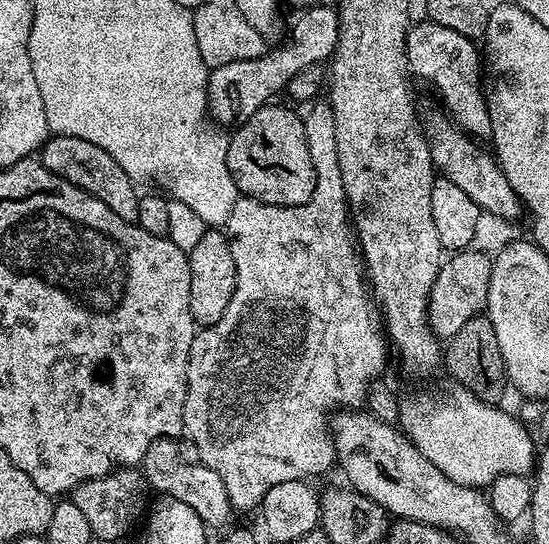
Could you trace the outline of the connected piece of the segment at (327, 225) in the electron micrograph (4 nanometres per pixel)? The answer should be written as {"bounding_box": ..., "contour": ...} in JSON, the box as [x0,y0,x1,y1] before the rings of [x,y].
{"bounding_box":[183,101,387,513],"contour":[[[317,101],[317,102],[314,102],[314,103],[313,103],[313,104],[312,104],[312,106],[310,106],[310,107],[309,107],[309,108],[308,108],[308,110],[309,110],[309,109],[310,109],[310,111],[309,111],[309,112],[307,112],[307,113],[306,113],[306,112],[304,112],[304,115],[303,115],[303,118],[304,118],[304,121],[305,121],[305,132],[306,132],[306,133],[307,133],[307,149],[311,149],[311,157],[312,157],[312,158],[313,158],[313,167],[314,167],[314,169],[315,169],[315,170],[316,170],[316,171],[317,171],[317,184],[316,184],[316,185],[315,185],[315,189],[314,189],[314,190],[313,190],[313,192],[312,192],[312,193],[311,193],[311,197],[310,197],[310,198],[309,198],[309,200],[308,200],[308,201],[306,201],[306,202],[305,202],[305,203],[304,203],[304,204],[303,204],[303,205],[295,205],[295,206],[294,206],[294,207],[276,207],[276,205],[275,205],[275,204],[273,204],[273,203],[260,203],[260,201],[259,201],[259,200],[257,200],[257,199],[250,199],[250,198],[248,198],[248,197],[241,197],[241,198],[238,198],[238,201],[237,201],[237,203],[236,203],[236,205],[235,205],[235,206],[233,206],[233,208],[232,208],[232,209],[231,209],[231,217],[230,217],[230,218],[229,218],[229,220],[228,220],[228,221],[227,221],[227,222],[225,222],[225,225],[224,225],[224,228],[223,228],[223,230],[224,230],[224,232],[225,232],[225,234],[226,234],[226,235],[228,235],[228,237],[229,237],[229,244],[230,244],[230,245],[231,245],[231,257],[235,257],[235,265],[236,265],[236,266],[237,266],[237,284],[236,284],[236,285],[235,285],[235,293],[234,293],[234,294],[233,294],[233,296],[232,296],[232,297],[231,297],[231,305],[227,305],[227,313],[223,313],[223,317],[219,317],[219,321],[215,321],[215,322],[214,322],[214,323],[213,323],[213,324],[211,324],[211,325],[210,325],[210,326],[209,326],[209,327],[201,327],[201,328],[200,328],[200,330],[198,330],[198,331],[197,331],[197,332],[196,332],[196,334],[194,334],[194,336],[193,336],[193,340],[192,340],[192,341],[191,341],[191,357],[190,357],[190,358],[189,358],[189,360],[188,360],[188,361],[187,361],[187,401],[183,401],[183,425],[184,425],[184,426],[185,426],[185,430],[184,430],[184,434],[185,434],[185,435],[186,435],[186,436],[187,436],[187,437],[188,437],[188,439],[190,439],[190,440],[191,440],[191,442],[192,442],[192,443],[193,443],[193,444],[194,444],[194,445],[196,445],[196,446],[197,446],[197,456],[198,456],[198,458],[199,458],[199,459],[200,459],[200,462],[202,462],[202,463],[204,463],[204,464],[205,464],[205,466],[206,466],[206,467],[210,467],[210,468],[211,468],[211,469],[215,469],[215,473],[219,473],[219,477],[223,477],[223,485],[227,485],[227,497],[228,497],[228,498],[229,498],[229,500],[230,500],[230,501],[231,501],[231,505],[232,505],[232,506],[233,506],[233,510],[234,510],[234,512],[237,512],[237,513],[241,513],[241,511],[249,511],[249,510],[251,510],[251,509],[252,509],[252,507],[253,507],[253,510],[254,510],[254,509],[257,509],[257,508],[260,508],[260,506],[261,506],[261,502],[262,502],[262,501],[263,501],[263,497],[267,497],[267,493],[268,493],[268,492],[269,492],[269,491],[270,491],[270,490],[271,490],[271,489],[275,489],[275,485],[283,485],[283,481],[309,481],[309,480],[312,480],[312,478],[311,478],[311,477],[312,477],[312,475],[321,475],[321,474],[323,474],[323,473],[324,473],[324,471],[329,471],[329,470],[331,470],[331,469],[332,469],[332,467],[335,467],[335,460],[336,460],[336,458],[337,458],[337,450],[336,450],[336,449],[335,449],[335,445],[334,445],[334,444],[333,444],[333,432],[332,432],[332,430],[331,430],[331,418],[330,418],[330,419],[329,419],[329,410],[331,410],[331,409],[332,409],[332,407],[341,407],[341,408],[340,408],[340,409],[357,409],[357,408],[360,408],[360,407],[361,407],[361,406],[362,406],[362,404],[364,404],[364,403],[365,403],[365,402],[366,402],[366,395],[367,395],[367,394],[368,394],[368,392],[369,392],[369,388],[370,388],[370,384],[371,384],[371,381],[373,381],[373,380],[376,380],[376,379],[377,379],[377,378],[378,378],[378,376],[380,376],[380,375],[381,375],[381,373],[380,373],[380,371],[381,371],[381,370],[383,370],[383,369],[384,369],[384,367],[385,367],[385,345],[386,345],[386,347],[387,347],[387,343],[386,343],[386,340],[385,340],[385,339],[384,339],[384,338],[383,338],[383,335],[382,335],[382,339],[383,339],[383,340],[381,340],[381,335],[380,335],[380,333],[379,333],[379,332],[377,332],[377,325],[378,325],[378,329],[379,329],[379,323],[378,323],[378,320],[377,320],[377,323],[376,323],[376,321],[375,321],[375,320],[373,320],[373,311],[374,311],[374,315],[375,315],[375,307],[374,307],[374,304],[373,304],[373,303],[372,303],[372,302],[371,302],[371,291],[370,291],[370,288],[369,288],[369,287],[368,287],[368,286],[367,286],[367,275],[366,275],[366,272],[365,272],[365,271],[364,271],[364,270],[363,270],[363,259],[362,259],[362,256],[361,256],[361,255],[360,255],[360,254],[359,254],[359,244],[358,244],[358,242],[357,242],[357,240],[356,240],[356,238],[355,238],[355,227],[354,227],[354,224],[353,224],[353,223],[352,223],[352,222],[351,222],[351,212],[350,212],[350,210],[349,210],[349,208],[348,208],[348,206],[347,206],[347,204],[346,204],[346,201],[345,201],[345,190],[344,190],[344,189],[343,189],[343,177],[342,177],[342,176],[341,176],[341,174],[340,174],[340,173],[339,173],[339,157],[338,157],[338,156],[337,156],[337,146],[336,146],[336,145],[335,145],[335,121],[334,121],[334,120],[333,120],[333,111],[332,111],[332,109],[331,109],[331,108],[330,108],[330,107],[329,107],[329,104],[328,104],[328,102],[325,102],[325,101]]]}

